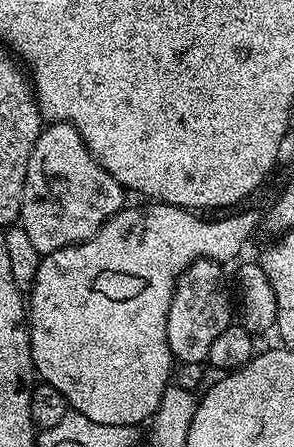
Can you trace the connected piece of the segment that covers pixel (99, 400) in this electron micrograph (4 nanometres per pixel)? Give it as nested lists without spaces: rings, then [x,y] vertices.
[[[131,204],[129,207],[123,207],[116,215],[112,215],[112,219],[105,221],[100,227],[100,231],[96,231],[96,235],[92,235],[88,240],[45,254],[38,262],[34,286],[28,294],[28,328],[35,374],[45,384],[56,387],[56,391],[60,391],[60,395],[64,395],[67,406],[73,412],[88,415],[88,419],[94,420],[95,423],[141,426],[143,423],[149,422],[150,418],[154,416],[155,411],[160,407],[160,399],[164,395],[164,391],[172,381],[170,378],[172,358],[168,347],[168,319],[166,316],[168,315],[168,307],[172,303],[174,284],[178,282],[179,275],[193,261],[199,261],[202,257],[219,263],[227,263],[226,261],[232,260],[241,251],[246,240],[253,235],[254,228],[259,228],[260,225],[258,217],[256,219],[250,213],[238,213],[242,211],[234,211],[229,215],[219,216],[222,217],[219,221],[205,221],[202,218],[205,216],[189,209],[182,209],[178,205],[142,204],[146,205],[132,206],[133,204]]]

